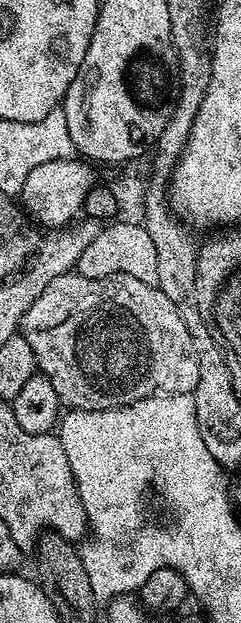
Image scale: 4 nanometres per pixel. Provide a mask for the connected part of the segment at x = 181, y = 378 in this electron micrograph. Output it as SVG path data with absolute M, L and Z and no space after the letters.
M77 272L56 276L36 296L36 304L24 312L20 333L36 356L38 370L52 380L59 403L70 410L111 410L145 398L193 395L198 383L198 354L188 324L162 290L136 280L136 276L89 278Z

